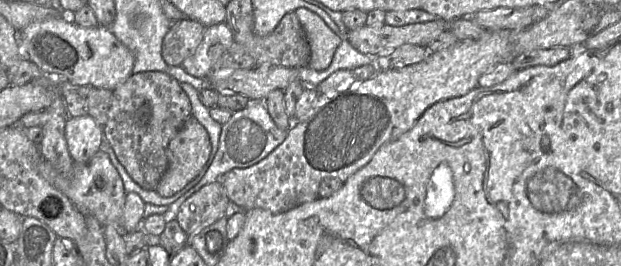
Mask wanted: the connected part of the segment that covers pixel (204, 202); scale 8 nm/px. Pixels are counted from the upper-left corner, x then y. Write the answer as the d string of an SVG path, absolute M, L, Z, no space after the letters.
M221 182L206 184L184 200L176 221L191 236L225 216L229 202Z

